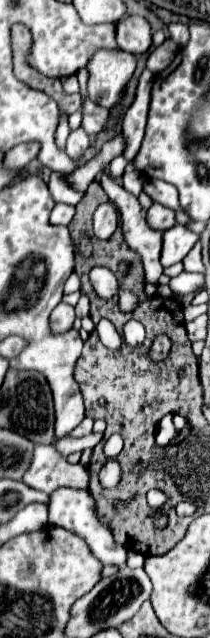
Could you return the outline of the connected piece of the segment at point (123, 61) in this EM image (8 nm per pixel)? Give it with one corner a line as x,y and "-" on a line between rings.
98,50
88,66
88,98
104,108
120,100
120,92
136,70
136,58
122,50

